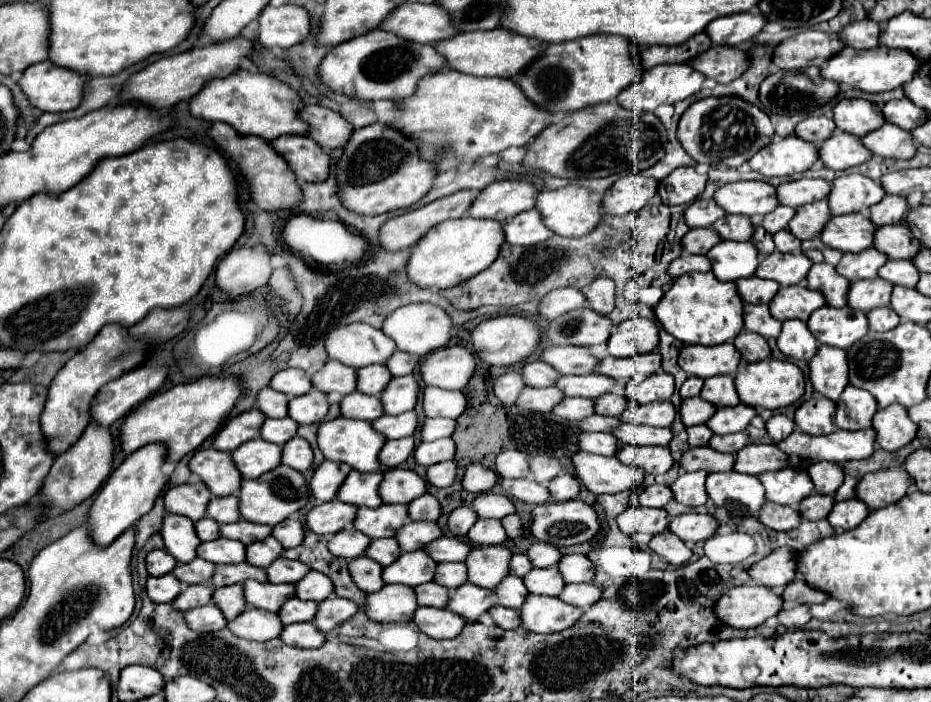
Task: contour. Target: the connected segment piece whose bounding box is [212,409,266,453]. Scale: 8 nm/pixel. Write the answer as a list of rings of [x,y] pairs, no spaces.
[[[250,409],[228,419],[226,425],[216,433],[212,447],[218,451],[228,451],[228,453],[234,451],[242,443],[256,439],[260,435],[260,427],[264,419],[266,419],[264,413],[260,413],[258,409]]]

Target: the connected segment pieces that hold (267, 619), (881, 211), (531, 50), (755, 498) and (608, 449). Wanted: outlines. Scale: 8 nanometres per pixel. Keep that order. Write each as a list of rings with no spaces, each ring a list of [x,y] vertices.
[[[246,609],[226,625],[236,637],[252,641],[268,641],[280,635],[282,623],[276,613],[264,609]]]
[[[886,195],[880,203],[876,203],[876,207],[870,207],[870,219],[872,223],[876,223],[876,227],[898,223],[904,219],[906,213],[908,213],[906,197],[898,195]]]
[[[496,29],[496,31],[472,31],[472,33],[456,33],[452,39],[444,39],[444,43],[434,43],[436,51],[452,63],[452,69],[474,75],[474,77],[516,77],[518,71],[522,71],[536,55],[542,51],[542,43],[536,39],[528,39],[522,35],[516,35],[508,29]]]
[[[736,471],[710,473],[706,479],[706,493],[716,507],[724,507],[740,519],[756,517],[758,509],[766,501],[764,487],[758,477]]]
[[[580,433],[578,449],[594,455],[616,455],[620,441],[612,433]]]

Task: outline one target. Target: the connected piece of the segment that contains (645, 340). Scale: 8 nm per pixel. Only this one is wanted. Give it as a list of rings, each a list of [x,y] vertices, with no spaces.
[[[628,319],[612,329],[608,353],[612,357],[634,357],[654,351],[658,345],[658,329],[650,319]]]

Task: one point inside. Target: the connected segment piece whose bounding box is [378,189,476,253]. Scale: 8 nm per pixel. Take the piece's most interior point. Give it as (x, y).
(401, 232)

